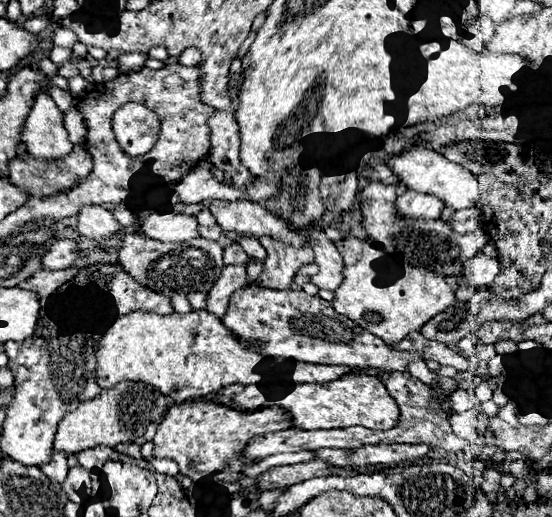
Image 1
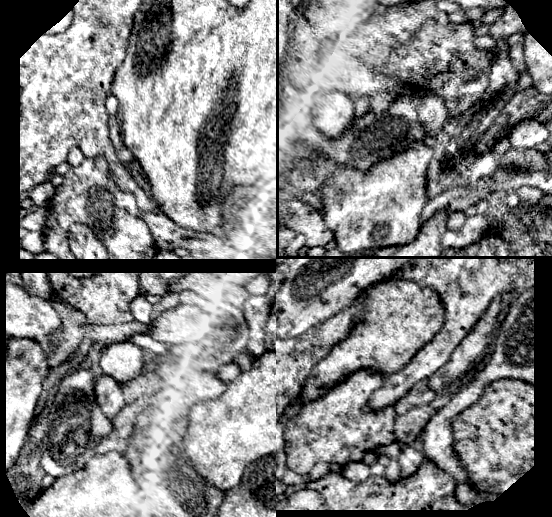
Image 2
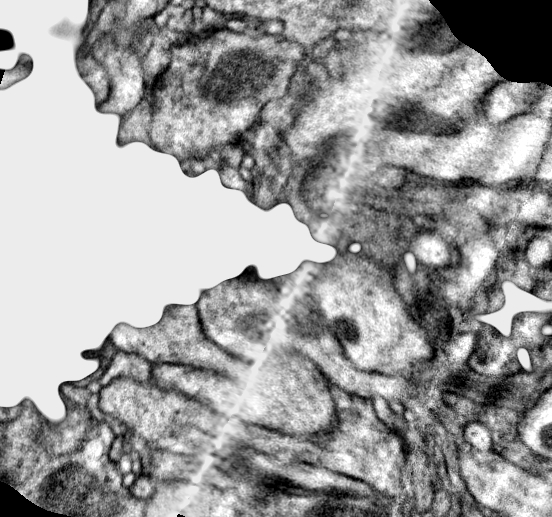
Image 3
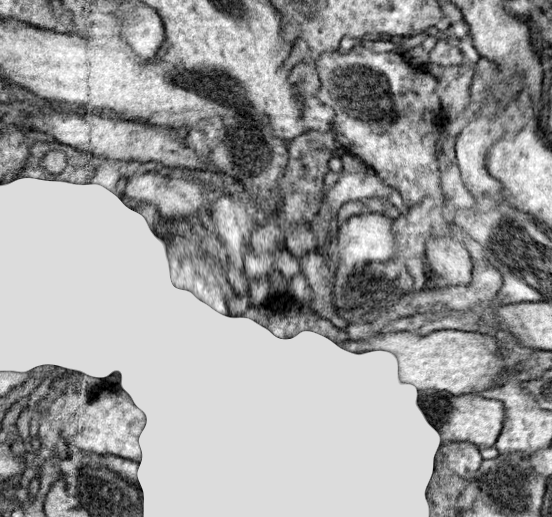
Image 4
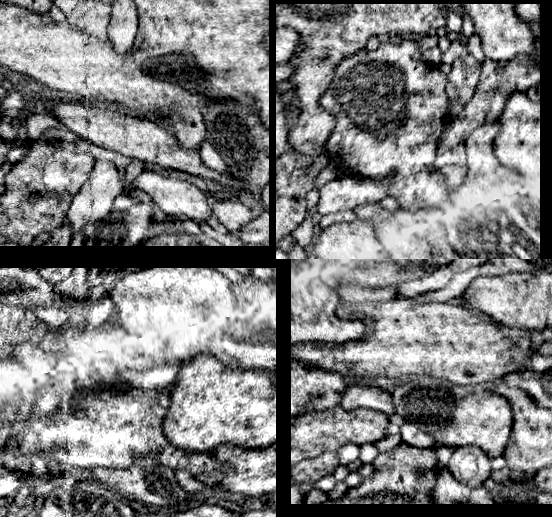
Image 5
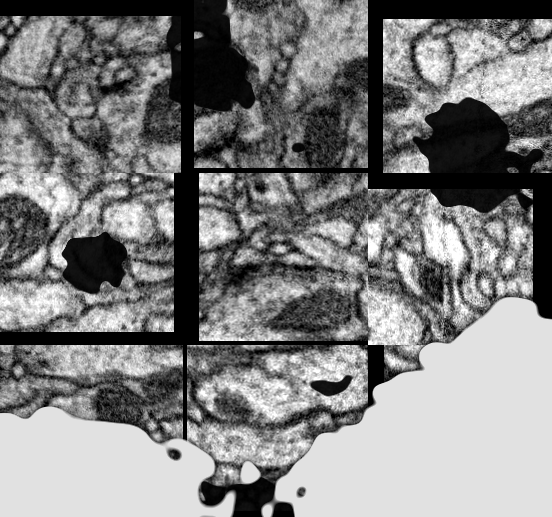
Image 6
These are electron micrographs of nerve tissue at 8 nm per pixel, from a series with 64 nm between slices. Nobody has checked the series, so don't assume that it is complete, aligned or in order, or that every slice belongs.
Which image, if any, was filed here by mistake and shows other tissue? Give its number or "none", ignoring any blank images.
none

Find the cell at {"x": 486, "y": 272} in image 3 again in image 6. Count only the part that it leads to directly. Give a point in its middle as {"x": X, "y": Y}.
{"x": 440, "y": 241}

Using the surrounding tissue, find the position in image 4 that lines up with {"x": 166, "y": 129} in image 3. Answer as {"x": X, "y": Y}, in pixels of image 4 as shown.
{"x": 423, "y": 170}

